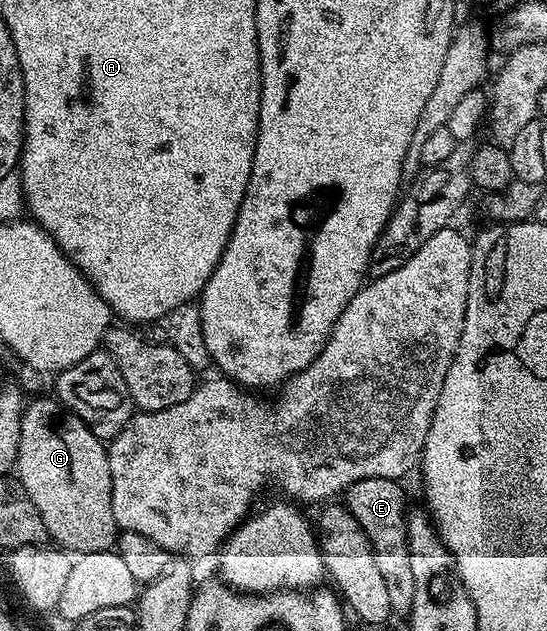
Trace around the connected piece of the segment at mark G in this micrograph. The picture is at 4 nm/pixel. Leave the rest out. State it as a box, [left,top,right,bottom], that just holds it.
[16,398,120,555]

